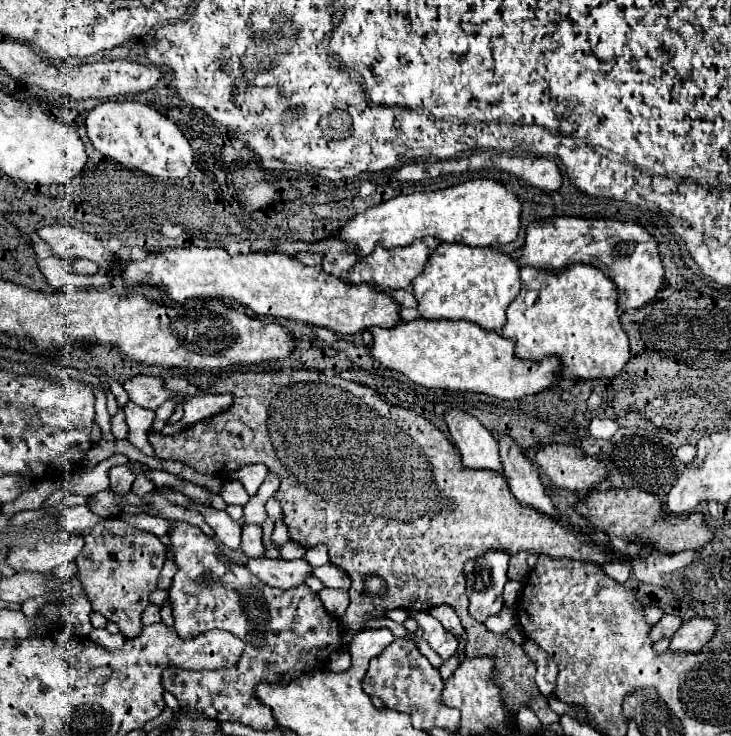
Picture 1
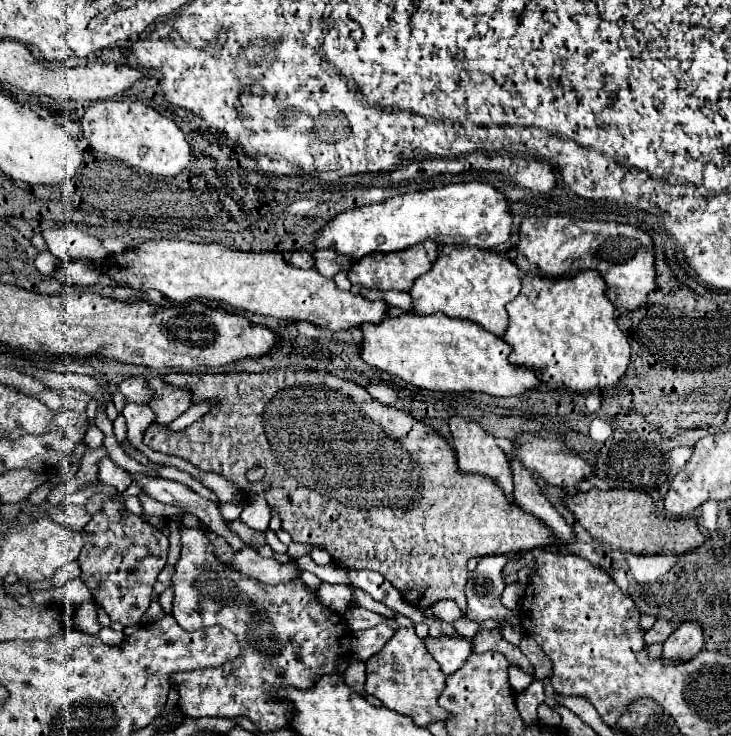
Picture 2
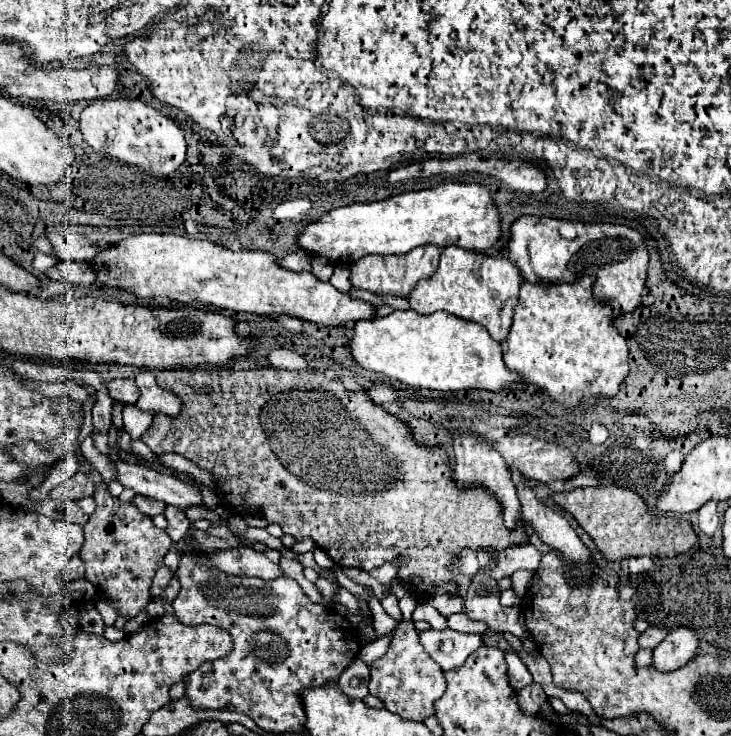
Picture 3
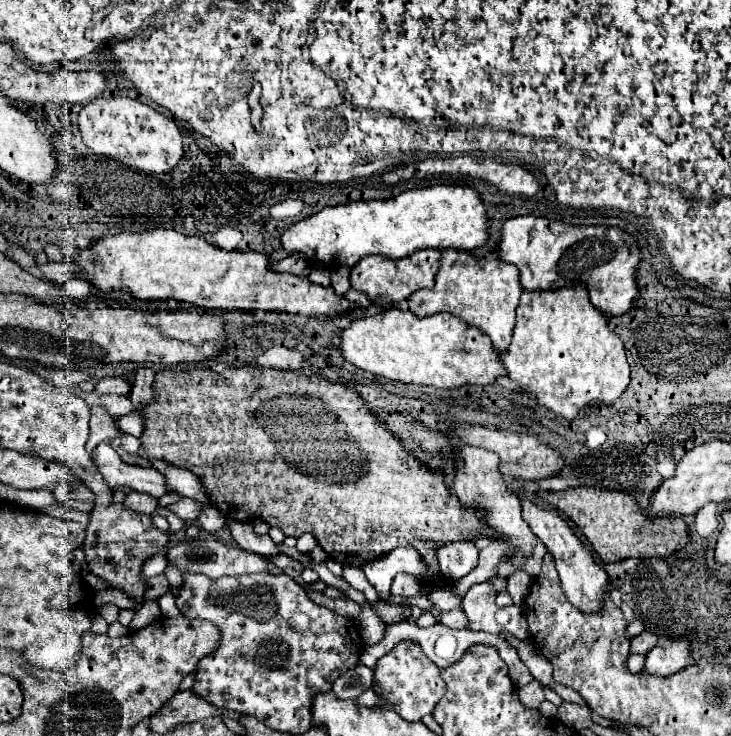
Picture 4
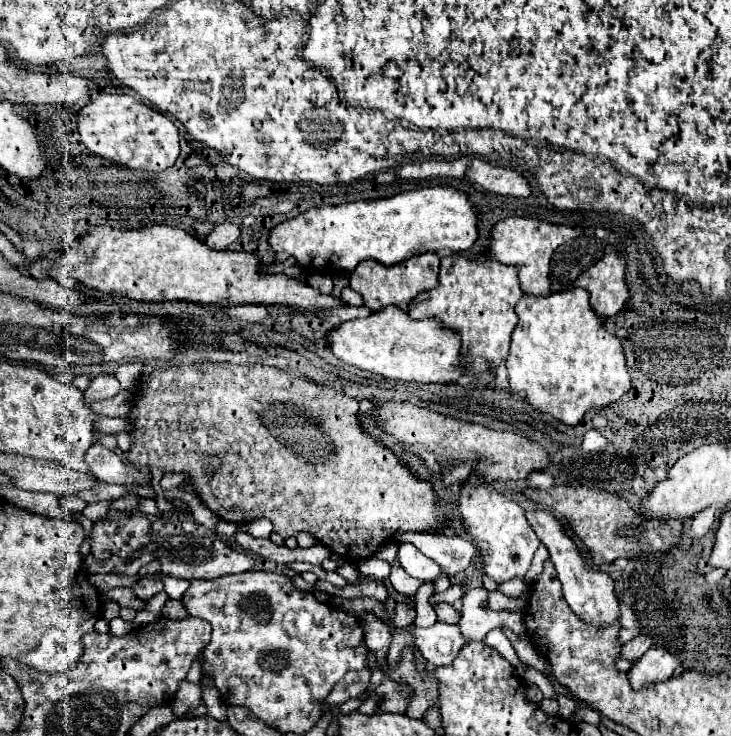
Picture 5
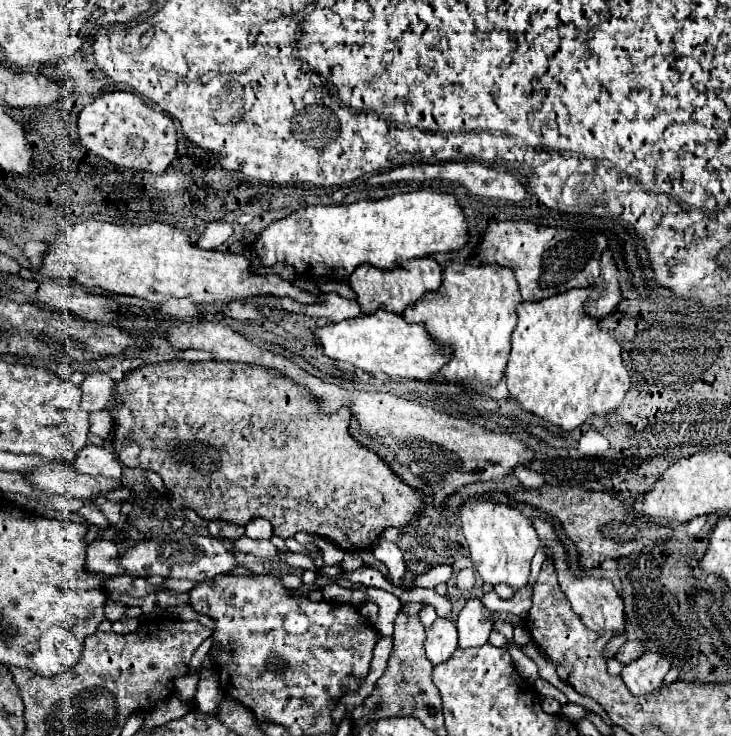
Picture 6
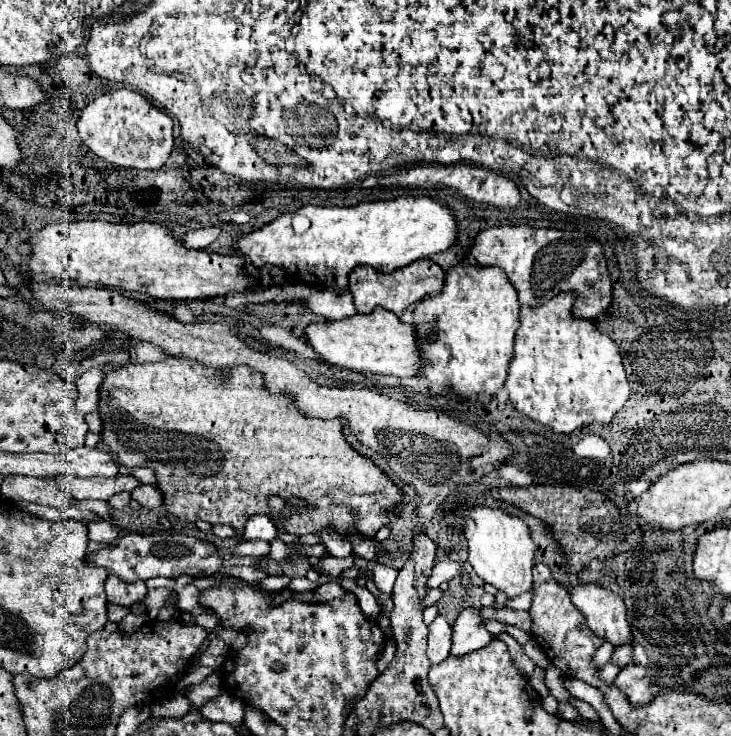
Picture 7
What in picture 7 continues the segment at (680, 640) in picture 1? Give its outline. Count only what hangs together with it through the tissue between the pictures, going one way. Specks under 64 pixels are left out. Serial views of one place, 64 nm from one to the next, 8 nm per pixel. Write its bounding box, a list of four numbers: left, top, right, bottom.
[614,662,658,706]

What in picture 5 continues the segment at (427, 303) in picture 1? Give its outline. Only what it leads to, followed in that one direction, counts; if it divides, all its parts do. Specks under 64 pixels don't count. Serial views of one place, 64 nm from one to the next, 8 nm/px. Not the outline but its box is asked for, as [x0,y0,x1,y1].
[408,256,524,376]

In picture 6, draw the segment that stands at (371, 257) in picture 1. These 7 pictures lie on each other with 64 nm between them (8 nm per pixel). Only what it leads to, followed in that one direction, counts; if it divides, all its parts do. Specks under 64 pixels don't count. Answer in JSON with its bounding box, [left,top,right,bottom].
[348,256,442,314]

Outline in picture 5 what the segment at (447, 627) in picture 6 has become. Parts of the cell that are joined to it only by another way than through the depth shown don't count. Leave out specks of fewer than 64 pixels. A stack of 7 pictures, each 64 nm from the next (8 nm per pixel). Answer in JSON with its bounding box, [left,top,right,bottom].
[412,620,466,666]

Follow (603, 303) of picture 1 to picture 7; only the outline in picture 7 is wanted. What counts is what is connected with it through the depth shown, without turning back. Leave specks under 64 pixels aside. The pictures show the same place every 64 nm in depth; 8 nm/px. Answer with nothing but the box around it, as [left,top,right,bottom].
[504,294,630,434]

